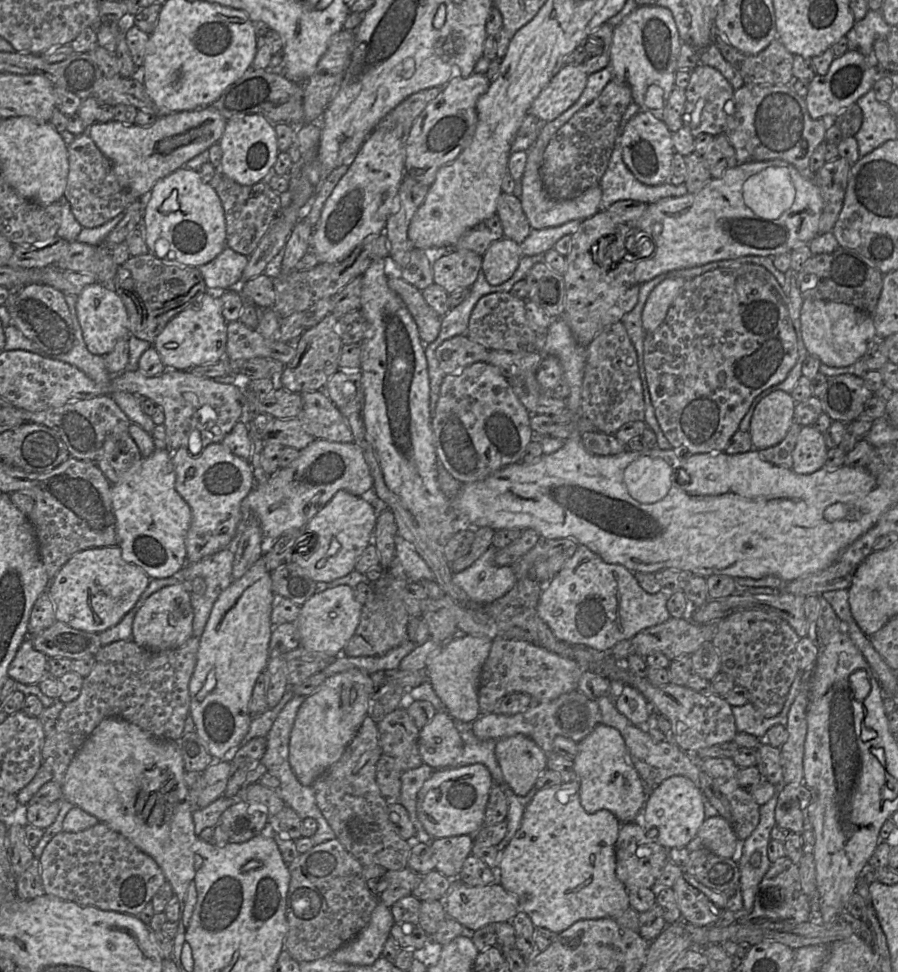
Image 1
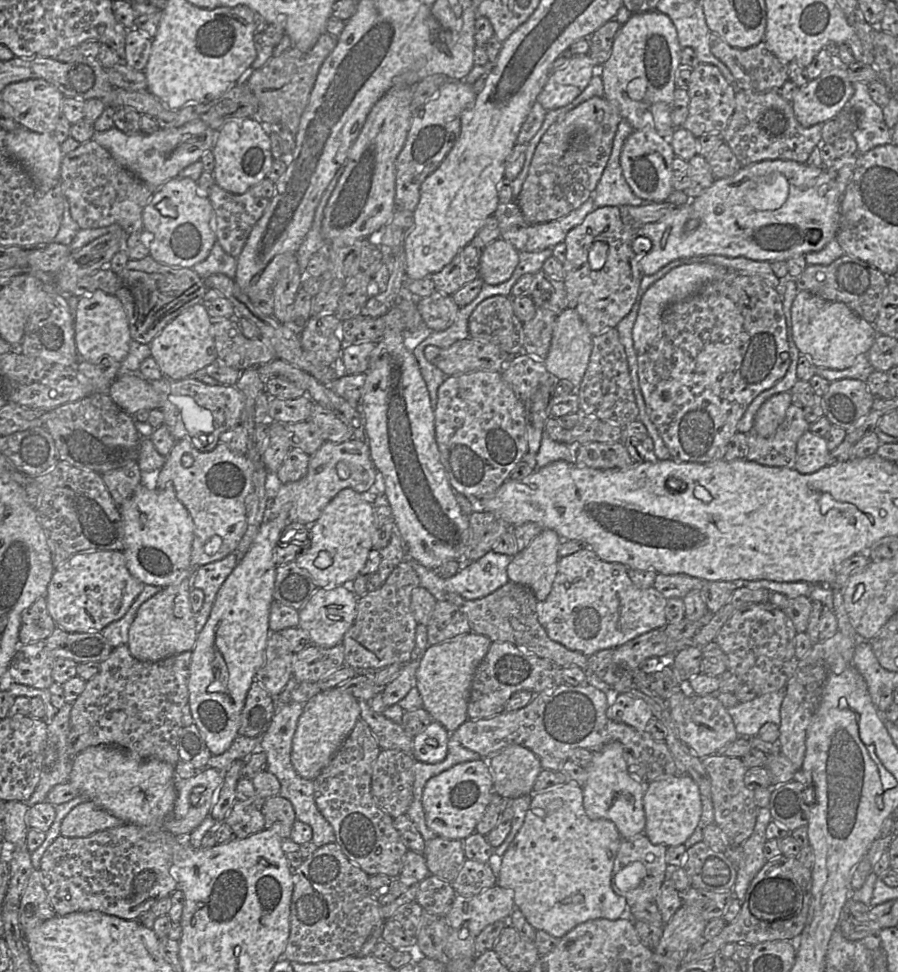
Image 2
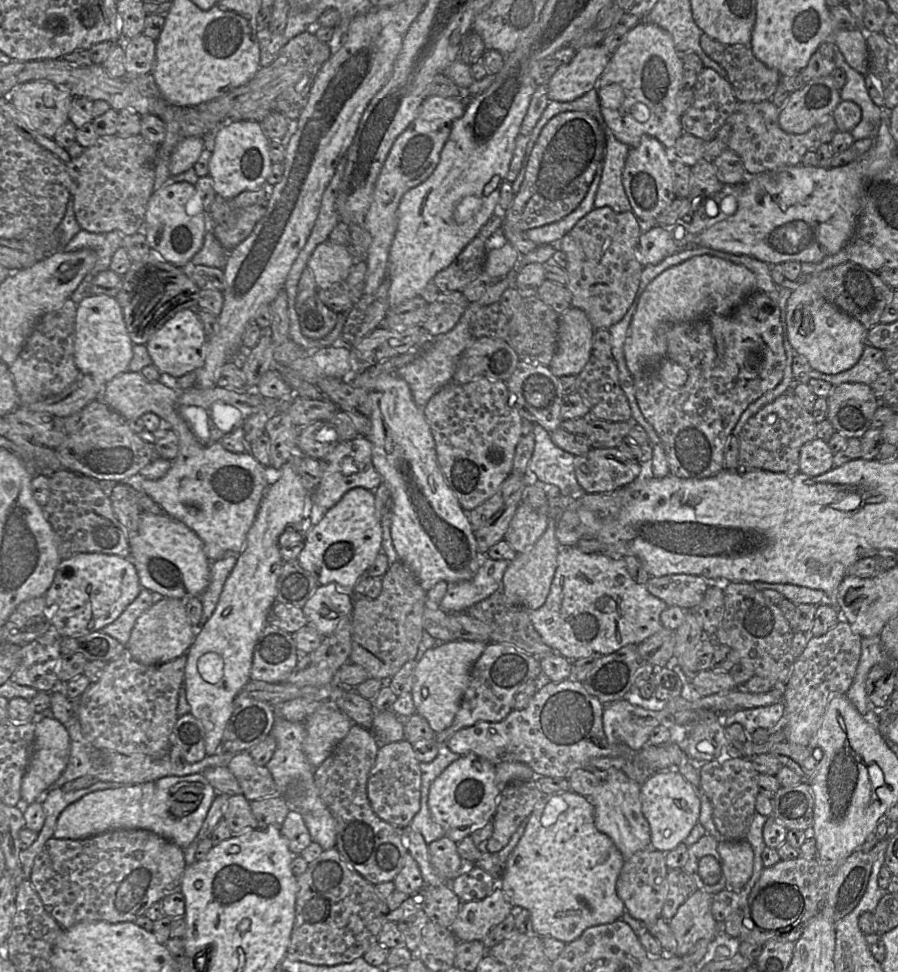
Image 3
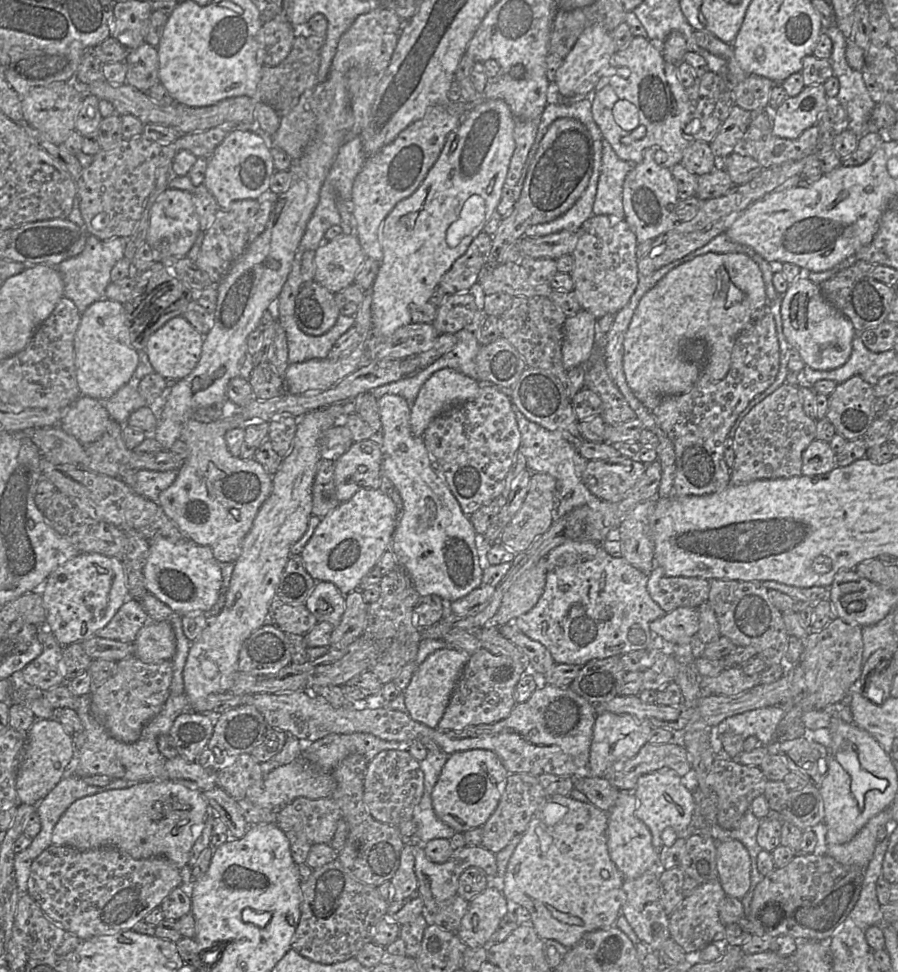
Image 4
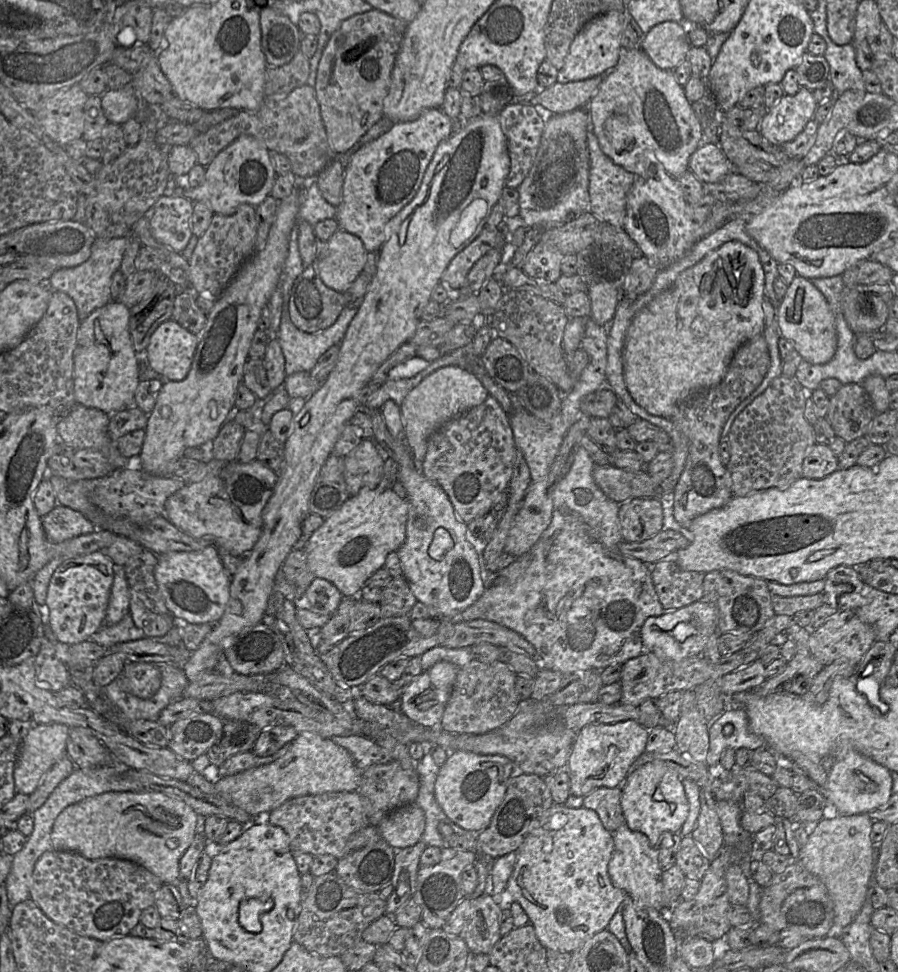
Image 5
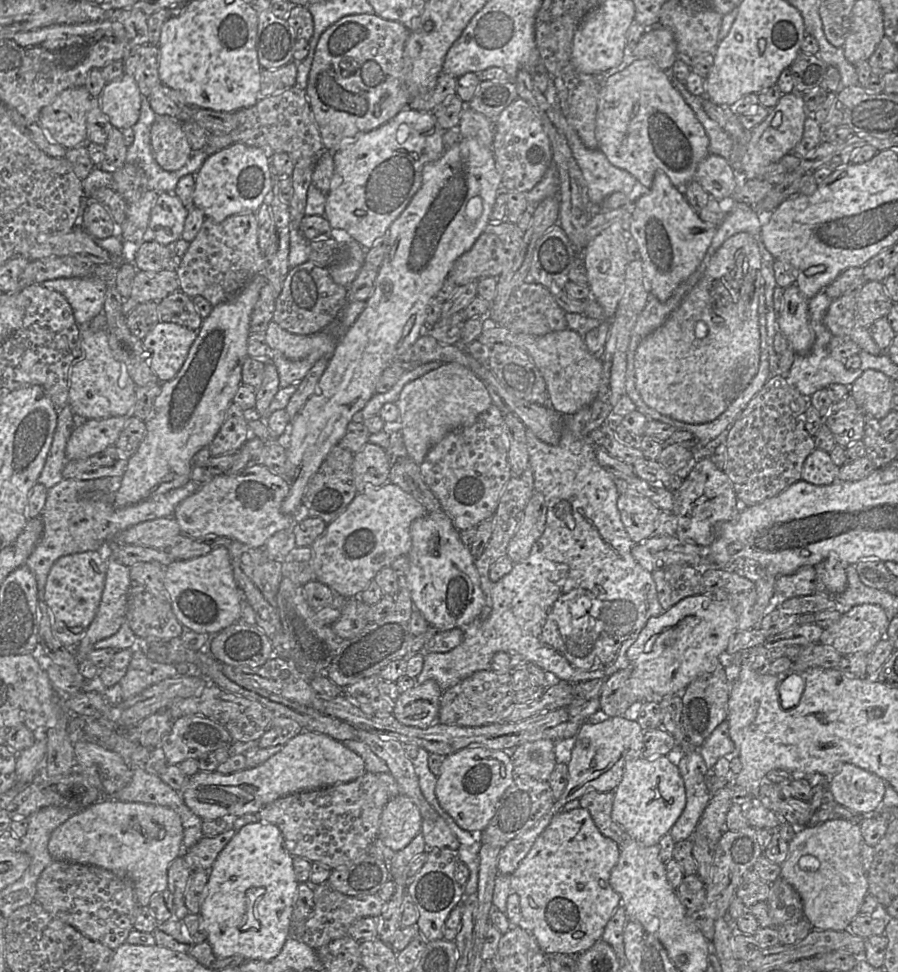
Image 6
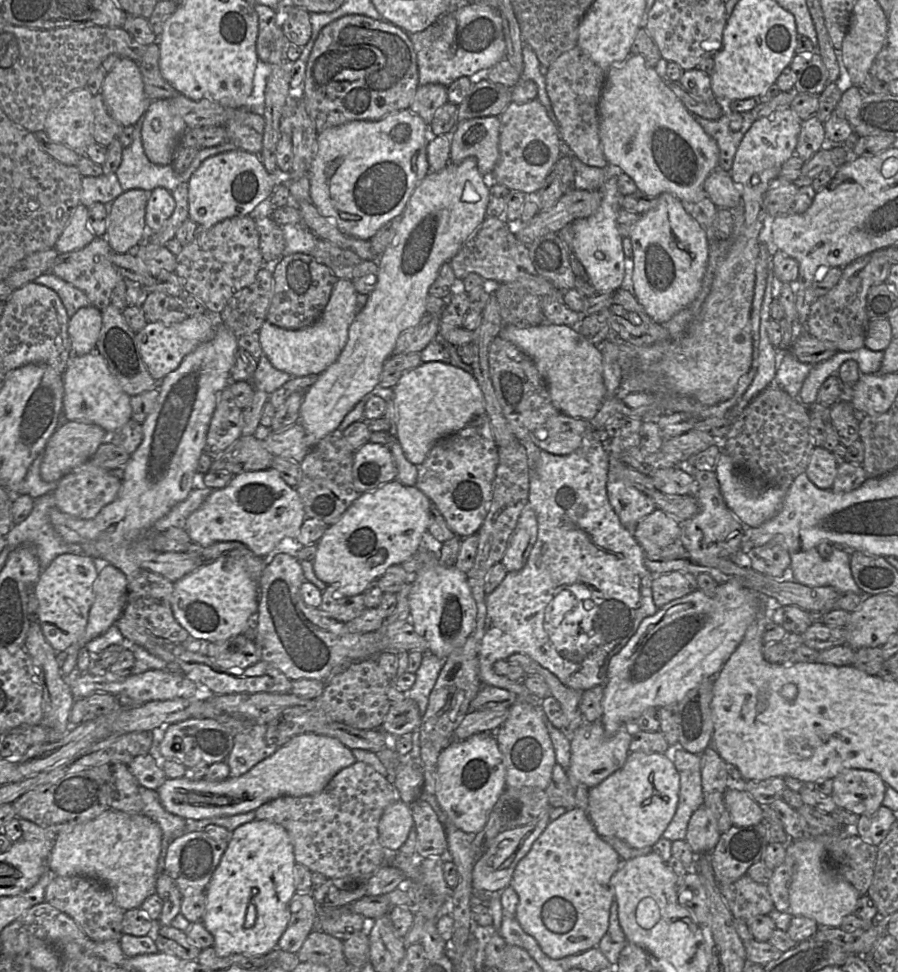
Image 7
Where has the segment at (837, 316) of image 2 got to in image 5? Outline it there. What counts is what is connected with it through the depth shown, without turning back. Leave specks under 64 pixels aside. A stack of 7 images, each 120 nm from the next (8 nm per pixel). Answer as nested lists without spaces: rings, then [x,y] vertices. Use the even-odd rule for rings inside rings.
[[[796,275],[787,286],[783,299],[778,302],[776,318],[781,337],[789,340],[797,354],[811,364],[825,364],[835,355],[837,350],[837,334],[835,329],[835,317],[822,293],[811,283],[810,280]]]

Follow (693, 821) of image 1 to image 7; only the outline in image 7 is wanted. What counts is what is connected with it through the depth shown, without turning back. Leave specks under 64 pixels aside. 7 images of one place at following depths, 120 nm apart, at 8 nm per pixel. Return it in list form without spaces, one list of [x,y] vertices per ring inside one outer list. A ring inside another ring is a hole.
[[[632,752],[622,768],[599,785],[589,788],[587,814],[601,837],[616,837],[639,852],[652,850],[671,822],[679,801],[680,776],[674,763],[662,753]]]

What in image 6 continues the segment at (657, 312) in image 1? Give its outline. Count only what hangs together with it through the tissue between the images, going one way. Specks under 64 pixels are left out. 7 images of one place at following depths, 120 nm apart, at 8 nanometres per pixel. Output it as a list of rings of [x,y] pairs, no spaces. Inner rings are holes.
[[[747,232],[727,239],[710,259],[698,283],[666,321],[637,347],[634,359],[636,388],[642,400],[662,415],[689,424],[715,420],[747,387],[759,369],[759,296],[761,255],[757,241]]]

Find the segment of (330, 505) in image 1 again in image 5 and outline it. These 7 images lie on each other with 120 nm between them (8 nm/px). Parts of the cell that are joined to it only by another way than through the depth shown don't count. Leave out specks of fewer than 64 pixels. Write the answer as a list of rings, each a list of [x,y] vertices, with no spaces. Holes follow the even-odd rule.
[[[362,487],[359,493],[349,497],[343,505],[313,532],[306,544],[306,561],[308,569],[315,577],[332,582],[343,597],[353,597],[365,586],[365,581],[376,570],[384,567],[387,555],[397,551],[406,538],[408,518],[408,501],[399,497],[392,489]]]

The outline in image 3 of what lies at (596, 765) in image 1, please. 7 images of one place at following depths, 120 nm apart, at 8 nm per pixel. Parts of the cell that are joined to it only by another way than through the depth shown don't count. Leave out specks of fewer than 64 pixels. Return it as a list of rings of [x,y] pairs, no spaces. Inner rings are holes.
[[[610,768],[608,776],[596,787],[589,797],[595,808],[596,828],[609,836],[624,857],[624,861],[634,853],[650,847],[650,827],[641,810],[641,784],[630,779],[623,771]]]

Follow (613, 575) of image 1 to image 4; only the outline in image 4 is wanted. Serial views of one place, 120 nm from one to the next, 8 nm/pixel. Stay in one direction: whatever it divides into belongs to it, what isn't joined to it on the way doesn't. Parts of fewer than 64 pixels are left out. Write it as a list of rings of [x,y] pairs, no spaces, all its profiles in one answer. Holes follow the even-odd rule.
[[[570,540],[552,549],[546,556],[546,563],[546,581],[540,599],[530,611],[515,618],[514,623],[523,634],[542,644],[550,652],[556,663],[583,666],[592,659],[621,656],[637,650],[650,649],[653,645],[664,643],[651,632],[649,625],[652,621],[663,617],[665,611],[651,598],[647,590],[648,576],[632,566],[624,557],[609,555],[599,542]]]

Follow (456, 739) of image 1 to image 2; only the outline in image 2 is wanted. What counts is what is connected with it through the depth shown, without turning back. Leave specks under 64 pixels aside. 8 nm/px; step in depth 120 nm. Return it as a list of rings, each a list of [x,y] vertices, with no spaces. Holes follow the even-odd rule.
[[[439,722],[429,726],[413,738],[412,756],[416,761],[434,764],[445,759],[450,734]]]

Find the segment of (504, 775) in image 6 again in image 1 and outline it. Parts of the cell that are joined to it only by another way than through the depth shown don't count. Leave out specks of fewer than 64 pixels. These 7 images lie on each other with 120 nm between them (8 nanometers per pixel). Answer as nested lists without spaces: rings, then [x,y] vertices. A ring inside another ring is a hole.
[[[480,763],[436,769],[417,794],[417,816],[426,833],[431,839],[474,836],[484,825],[485,808],[493,783],[489,770]]]

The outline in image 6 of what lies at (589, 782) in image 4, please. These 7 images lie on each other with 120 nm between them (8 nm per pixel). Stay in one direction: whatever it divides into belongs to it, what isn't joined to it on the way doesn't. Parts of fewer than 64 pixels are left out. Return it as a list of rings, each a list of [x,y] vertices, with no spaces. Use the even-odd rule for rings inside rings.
[[[588,791],[579,799],[580,807],[589,811],[599,831],[605,837],[612,839],[617,844],[621,844],[628,836],[611,818],[613,800],[614,791]]]

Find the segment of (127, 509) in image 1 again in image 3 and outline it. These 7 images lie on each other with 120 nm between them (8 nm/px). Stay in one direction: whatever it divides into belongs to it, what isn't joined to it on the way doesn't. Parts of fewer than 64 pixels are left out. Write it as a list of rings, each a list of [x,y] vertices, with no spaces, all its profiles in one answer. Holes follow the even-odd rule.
[[[141,511],[138,533],[129,540],[130,559],[134,564],[142,588],[158,593],[163,597],[188,600],[192,596],[201,596],[210,581],[210,564],[204,552],[204,543],[199,536],[183,522],[166,513],[152,514]]]

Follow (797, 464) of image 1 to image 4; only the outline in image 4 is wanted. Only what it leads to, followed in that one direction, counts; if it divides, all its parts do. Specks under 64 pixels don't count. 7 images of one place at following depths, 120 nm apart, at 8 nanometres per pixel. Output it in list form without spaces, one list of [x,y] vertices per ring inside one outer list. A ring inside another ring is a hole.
[[[814,439],[803,451],[802,475],[822,475],[830,472],[835,467],[837,467],[836,456],[828,442]]]

